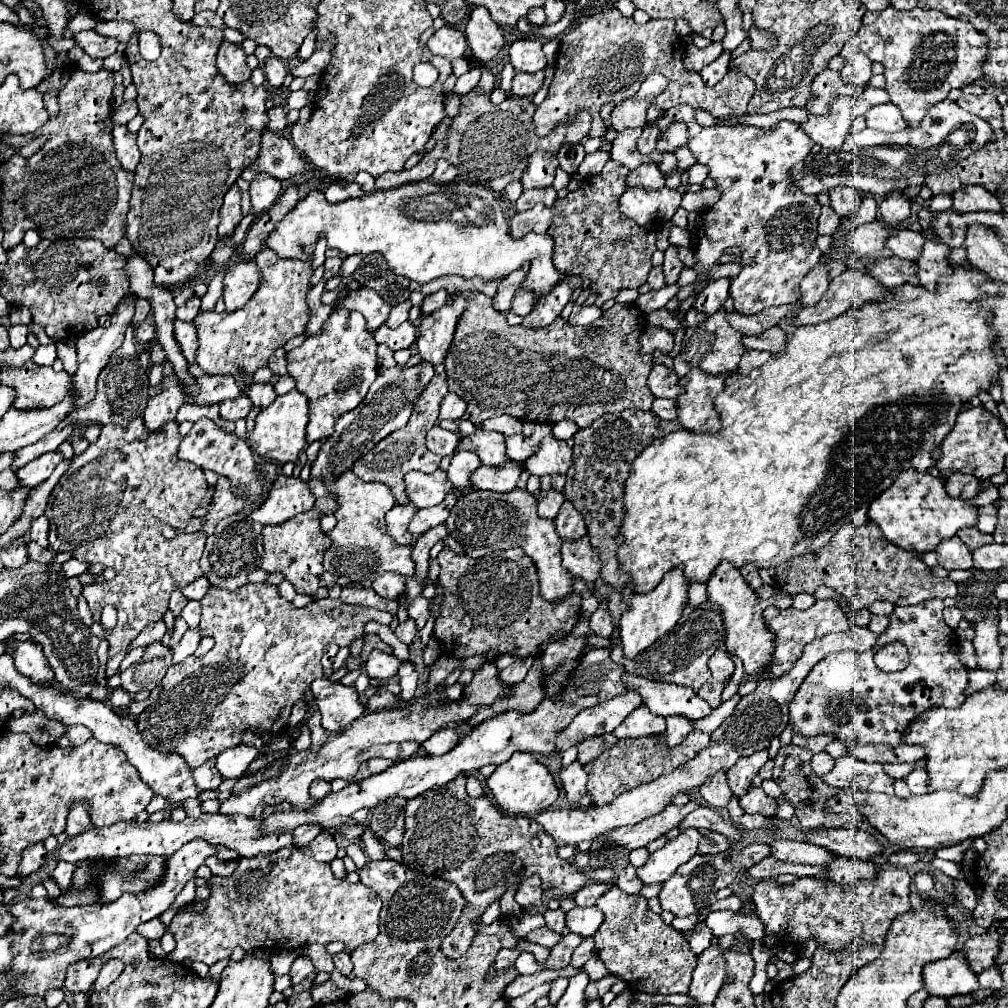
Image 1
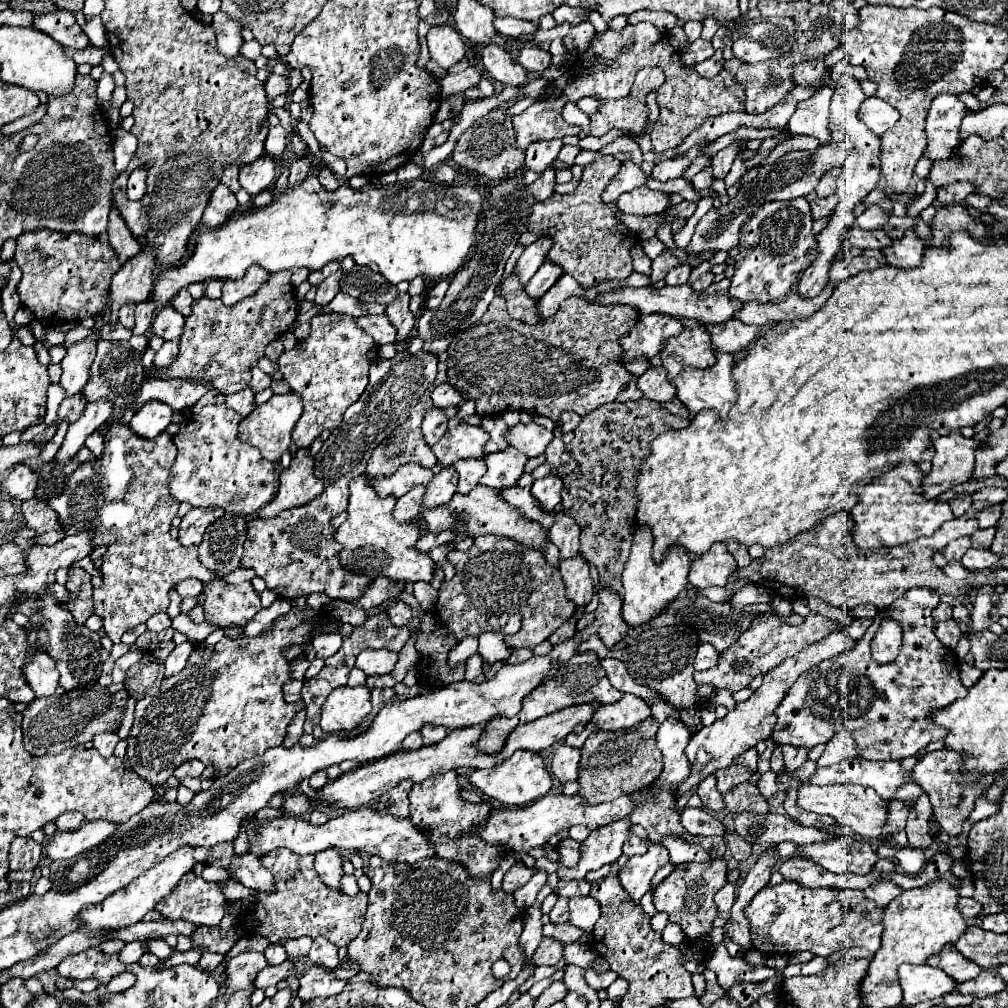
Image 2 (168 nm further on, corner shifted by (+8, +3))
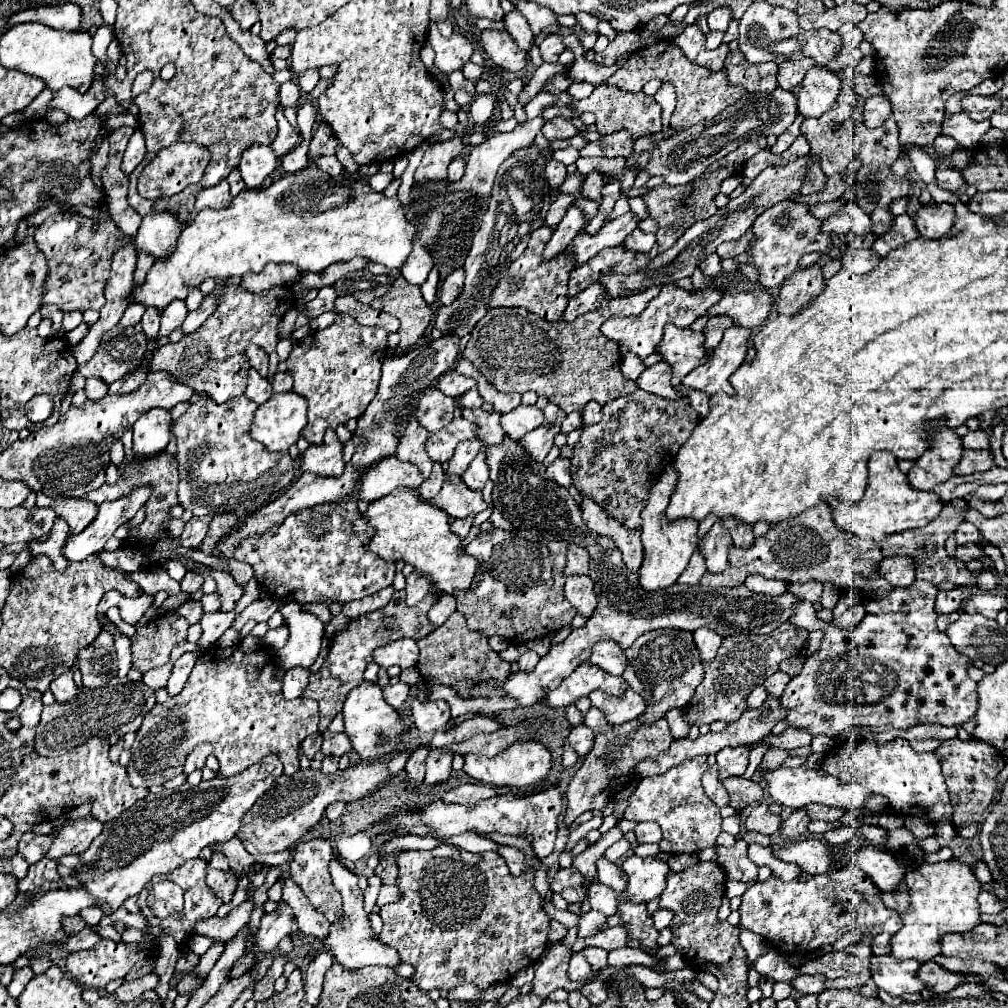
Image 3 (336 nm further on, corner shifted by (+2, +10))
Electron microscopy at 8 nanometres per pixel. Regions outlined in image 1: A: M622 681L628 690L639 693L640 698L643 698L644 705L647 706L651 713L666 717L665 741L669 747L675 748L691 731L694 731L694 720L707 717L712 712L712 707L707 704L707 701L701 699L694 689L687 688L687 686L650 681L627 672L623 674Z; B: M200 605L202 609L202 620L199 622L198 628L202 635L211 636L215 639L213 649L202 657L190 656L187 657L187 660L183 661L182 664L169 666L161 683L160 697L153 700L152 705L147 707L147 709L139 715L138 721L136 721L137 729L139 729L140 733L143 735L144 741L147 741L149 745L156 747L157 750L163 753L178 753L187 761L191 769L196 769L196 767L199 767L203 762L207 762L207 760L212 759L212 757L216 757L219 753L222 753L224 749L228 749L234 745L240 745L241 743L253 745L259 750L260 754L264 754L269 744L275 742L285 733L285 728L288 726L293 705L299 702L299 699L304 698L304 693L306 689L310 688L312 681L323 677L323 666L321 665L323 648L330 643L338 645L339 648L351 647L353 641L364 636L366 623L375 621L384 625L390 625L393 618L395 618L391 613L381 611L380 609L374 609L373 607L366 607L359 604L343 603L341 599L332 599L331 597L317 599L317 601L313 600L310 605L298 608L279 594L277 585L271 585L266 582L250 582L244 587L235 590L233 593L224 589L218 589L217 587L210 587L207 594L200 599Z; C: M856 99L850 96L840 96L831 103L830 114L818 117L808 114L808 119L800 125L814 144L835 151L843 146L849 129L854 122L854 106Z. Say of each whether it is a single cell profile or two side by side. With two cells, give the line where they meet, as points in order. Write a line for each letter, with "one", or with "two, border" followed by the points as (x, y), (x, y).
A: two, border (666, 717), (670, 714), (679, 714), (692, 722)
B: one
C: one

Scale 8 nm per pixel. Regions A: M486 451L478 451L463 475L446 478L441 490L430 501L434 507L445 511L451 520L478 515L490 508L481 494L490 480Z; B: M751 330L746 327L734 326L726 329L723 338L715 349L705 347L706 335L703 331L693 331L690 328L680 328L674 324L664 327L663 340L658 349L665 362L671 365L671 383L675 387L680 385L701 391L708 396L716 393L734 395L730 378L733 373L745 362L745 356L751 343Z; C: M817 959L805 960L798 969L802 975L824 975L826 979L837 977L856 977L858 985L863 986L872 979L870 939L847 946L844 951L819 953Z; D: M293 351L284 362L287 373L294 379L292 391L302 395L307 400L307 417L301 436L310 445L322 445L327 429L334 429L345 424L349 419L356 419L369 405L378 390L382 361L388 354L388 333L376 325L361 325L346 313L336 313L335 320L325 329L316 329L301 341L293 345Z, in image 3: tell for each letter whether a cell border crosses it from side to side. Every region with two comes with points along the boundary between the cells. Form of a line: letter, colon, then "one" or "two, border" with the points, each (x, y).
A: two, border (460, 475), (460, 478), (469, 488), (480, 491)
B: two, border (710, 350), (709, 357), (703, 363), (696, 366), (681, 381), (681, 384)
C: one
D: one

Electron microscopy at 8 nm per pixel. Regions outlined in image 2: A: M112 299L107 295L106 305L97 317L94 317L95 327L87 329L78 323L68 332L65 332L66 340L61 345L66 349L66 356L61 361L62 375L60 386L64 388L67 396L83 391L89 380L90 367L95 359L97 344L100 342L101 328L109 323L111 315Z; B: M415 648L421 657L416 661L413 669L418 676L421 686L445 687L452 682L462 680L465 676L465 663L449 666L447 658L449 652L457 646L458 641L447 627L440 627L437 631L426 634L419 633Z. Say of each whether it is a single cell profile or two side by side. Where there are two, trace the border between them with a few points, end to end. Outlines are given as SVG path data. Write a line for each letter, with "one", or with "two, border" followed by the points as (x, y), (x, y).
A: two, border (91, 329), (83, 339), (75, 341), (66, 349)
B: one

